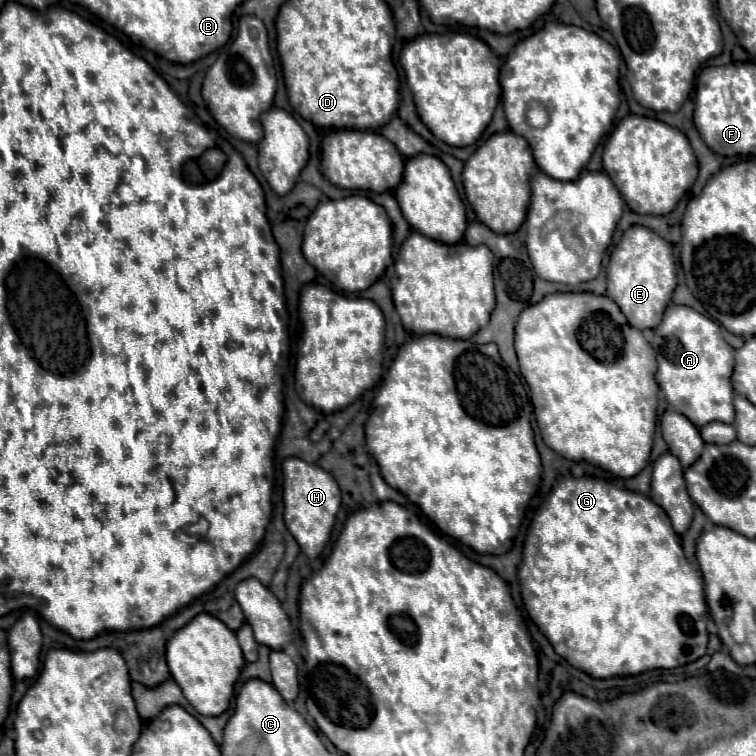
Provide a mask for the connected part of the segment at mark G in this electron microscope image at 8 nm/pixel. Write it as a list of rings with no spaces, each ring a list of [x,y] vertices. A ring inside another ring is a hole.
[[[562,477],[562,479],[558,479],[558,483],[554,485],[546,503],[538,509],[538,513],[528,529],[528,535],[524,541],[524,557],[522,557],[522,565],[518,569],[518,579],[520,579],[520,593],[522,593],[524,607],[526,607],[528,615],[532,617],[532,621],[538,625],[538,629],[552,643],[554,651],[560,657],[564,657],[570,665],[578,667],[580,671],[584,671],[596,679],[638,675],[638,673],[652,671],[652,669],[672,669],[672,667],[692,663],[692,661],[700,659],[702,655],[706,655],[708,607],[706,607],[706,597],[704,597],[702,573],[696,571],[684,557],[684,551],[680,545],[680,535],[674,533],[664,509],[642,493],[620,489],[620,487],[612,485],[610,481],[594,479],[594,477],[582,477],[582,479]]]

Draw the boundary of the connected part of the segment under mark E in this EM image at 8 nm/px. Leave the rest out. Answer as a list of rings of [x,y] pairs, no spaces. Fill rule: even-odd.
[[[634,225],[614,247],[608,263],[608,297],[622,309],[628,323],[636,329],[654,329],[676,289],[676,265],[672,245],[652,229]]]

